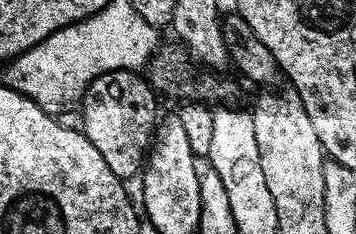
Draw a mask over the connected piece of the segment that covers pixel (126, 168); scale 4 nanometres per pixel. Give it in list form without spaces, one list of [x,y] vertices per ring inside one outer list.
[[[132,69],[102,73],[94,77],[84,91],[78,107],[80,119],[84,122],[84,135],[90,145],[102,153],[102,161],[106,161],[110,170],[122,180],[131,180],[131,175],[139,176],[146,163],[146,152],[154,139],[154,128],[158,122],[156,99],[157,92],[152,90],[147,78]]]

